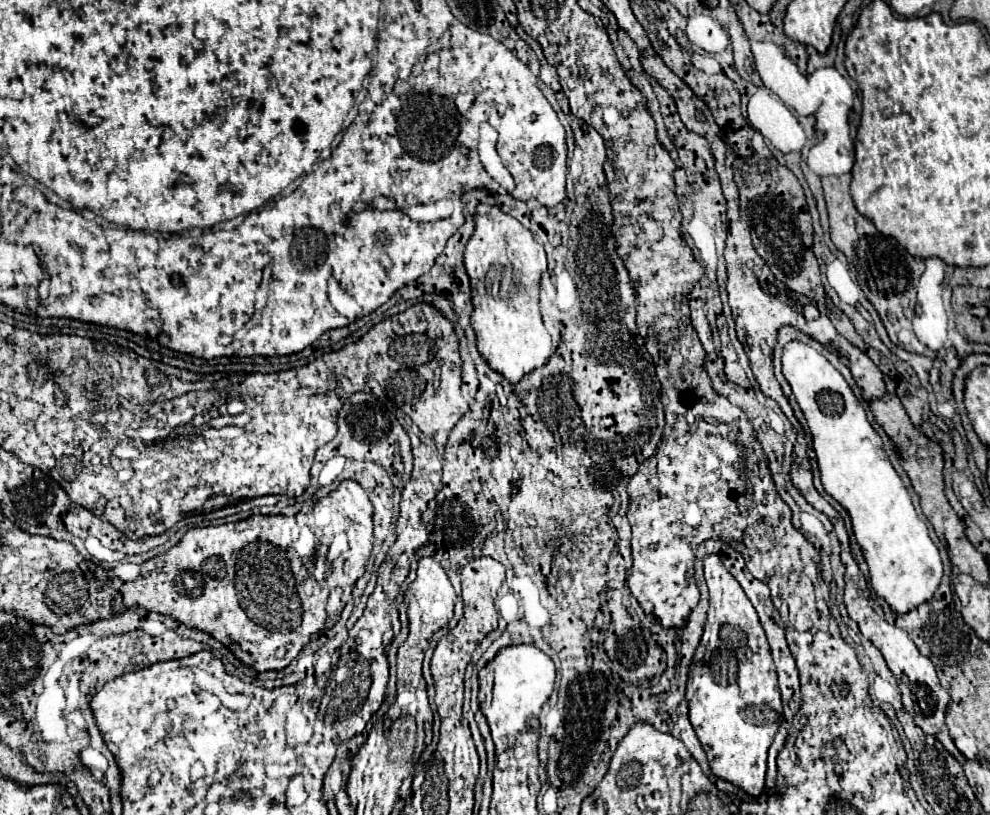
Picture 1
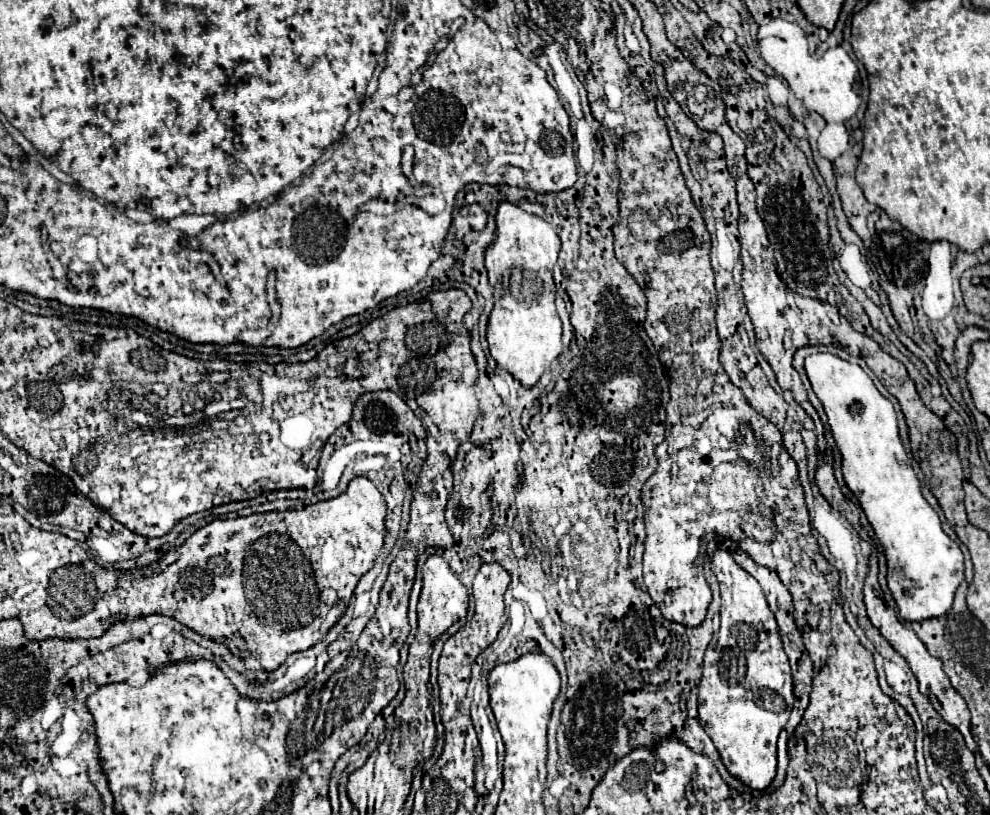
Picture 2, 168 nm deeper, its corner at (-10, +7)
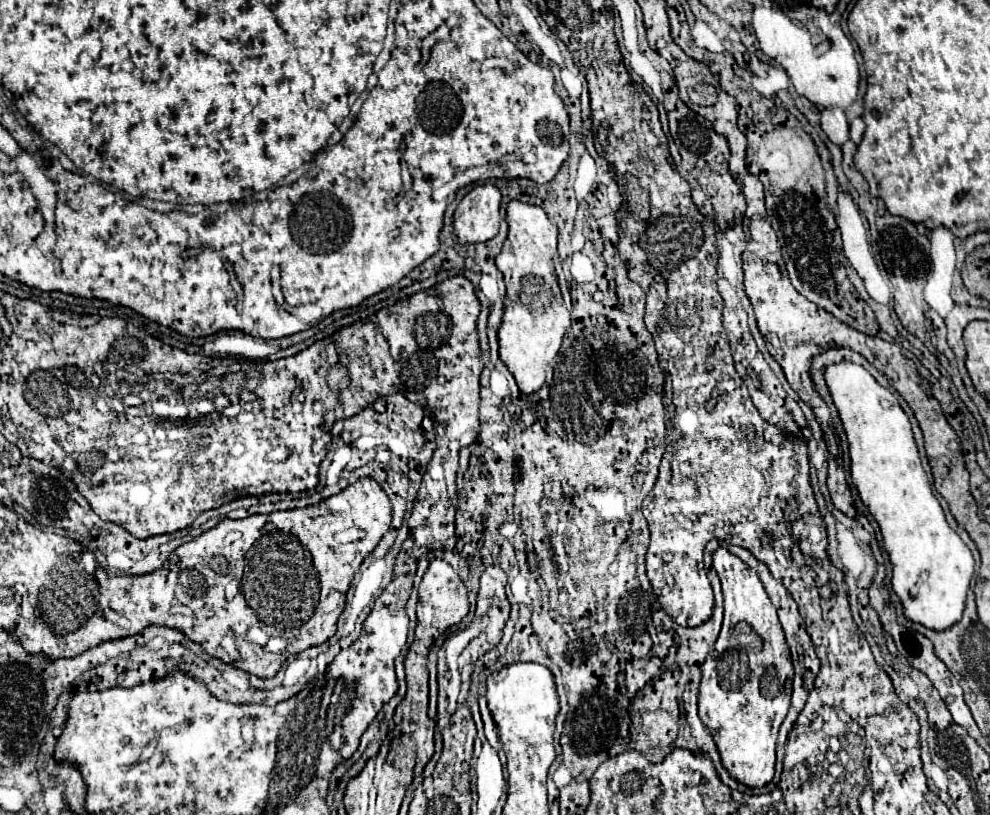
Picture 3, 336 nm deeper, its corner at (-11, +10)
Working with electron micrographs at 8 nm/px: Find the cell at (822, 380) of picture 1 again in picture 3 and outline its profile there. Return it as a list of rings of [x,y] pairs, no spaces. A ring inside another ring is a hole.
[[[828,365],[826,383],[848,435],[852,481],[880,525],[884,549],[894,567],[892,587],[904,605],[904,615],[912,623],[944,631],[960,621],[964,613],[966,593],[974,575],[974,557],[946,523],[944,511],[932,493],[912,435],[912,423],[902,411],[898,397],[878,385],[862,365]]]

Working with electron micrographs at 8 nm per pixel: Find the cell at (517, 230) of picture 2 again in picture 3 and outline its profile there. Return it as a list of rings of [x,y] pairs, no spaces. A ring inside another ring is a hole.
[[[522,201],[508,203],[506,221],[508,239],[496,257],[496,265],[506,281],[504,319],[498,331],[500,359],[514,375],[518,389],[530,395],[544,385],[546,367],[558,355],[562,337],[570,327],[570,313],[564,307],[552,263],[556,255],[556,225],[550,223],[542,207]]]

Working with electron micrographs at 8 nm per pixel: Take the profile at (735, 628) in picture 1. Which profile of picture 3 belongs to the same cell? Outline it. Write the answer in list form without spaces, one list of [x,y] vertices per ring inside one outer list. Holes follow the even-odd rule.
[[[726,547],[716,549],[712,567],[722,583],[724,623],[714,651],[702,665],[698,715],[712,733],[730,777],[752,789],[764,787],[774,777],[776,737],[790,707],[794,677],[790,649],[756,571]]]

